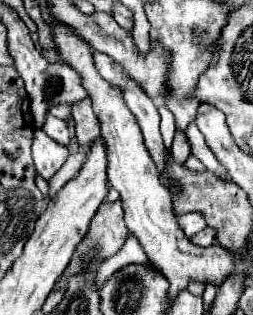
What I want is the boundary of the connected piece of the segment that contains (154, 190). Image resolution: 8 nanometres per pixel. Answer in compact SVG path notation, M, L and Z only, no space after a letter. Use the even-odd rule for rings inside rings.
M65 24L55 26L55 42L61 48L61 54L69 66L73 66L81 78L83 84L93 100L93 110L101 120L101 136L107 146L107 158L109 158L109 184L121 194L121 202L125 208L125 224L129 232L139 240L143 246L147 258L151 264L165 274L169 280L169 296L173 298L177 292L185 290L189 282L201 282L201 284L213 284L215 288L221 286L221 280L225 276L233 276L235 272L235 258L221 246L195 246L179 228L177 218L173 216L171 196L165 192L165 186L159 180L155 162L151 160L149 152L145 150L141 130L137 126L135 116L129 112L121 98L121 90L109 86L95 70L91 48L87 42L83 42L79 36L73 34L73 30Z

